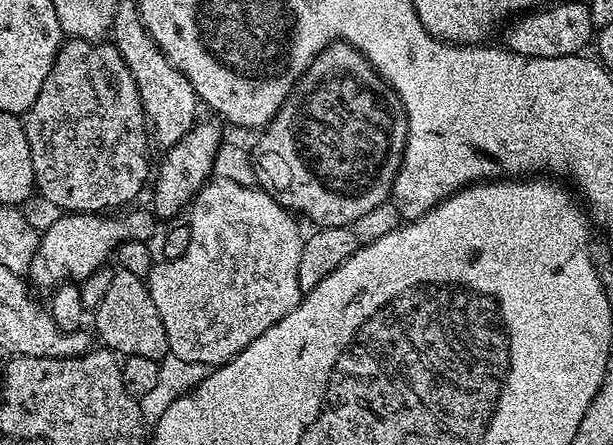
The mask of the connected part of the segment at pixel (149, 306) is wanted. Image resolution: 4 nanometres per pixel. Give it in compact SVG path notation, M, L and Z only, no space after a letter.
M117 268L106 296L94 310L94 317L94 333L99 344L121 358L142 355L159 362L169 356L166 327L162 327L162 315L158 315L158 307L154 307L154 299L150 299L145 278Z

